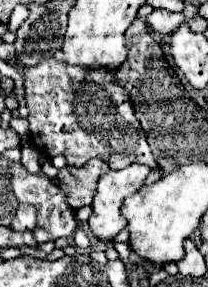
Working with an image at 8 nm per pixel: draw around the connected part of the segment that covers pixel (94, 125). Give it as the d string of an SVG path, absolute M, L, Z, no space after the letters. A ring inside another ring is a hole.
M46 58L38 66L22 70L26 84L26 108L30 110L32 144L48 158L66 156L68 164L84 166L90 158L102 158L112 170L134 162L156 170L156 160L144 130L134 116L128 92L114 82L114 72L80 70Z

